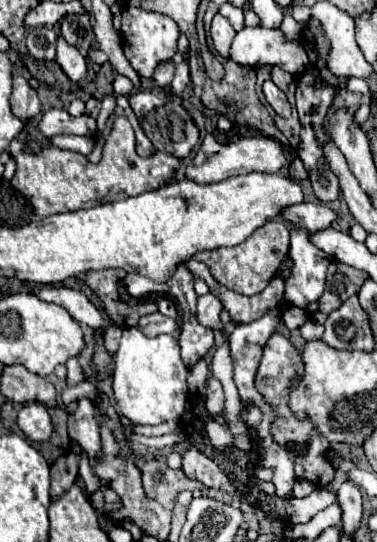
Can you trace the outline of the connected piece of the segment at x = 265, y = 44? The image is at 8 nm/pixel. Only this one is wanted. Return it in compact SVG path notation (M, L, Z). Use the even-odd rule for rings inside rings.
M245 26L237 32L231 46L231 60L251 68L261 64L279 66L291 74L301 74L309 64L307 50L301 42L287 40L281 28L265 30L265 26Z

